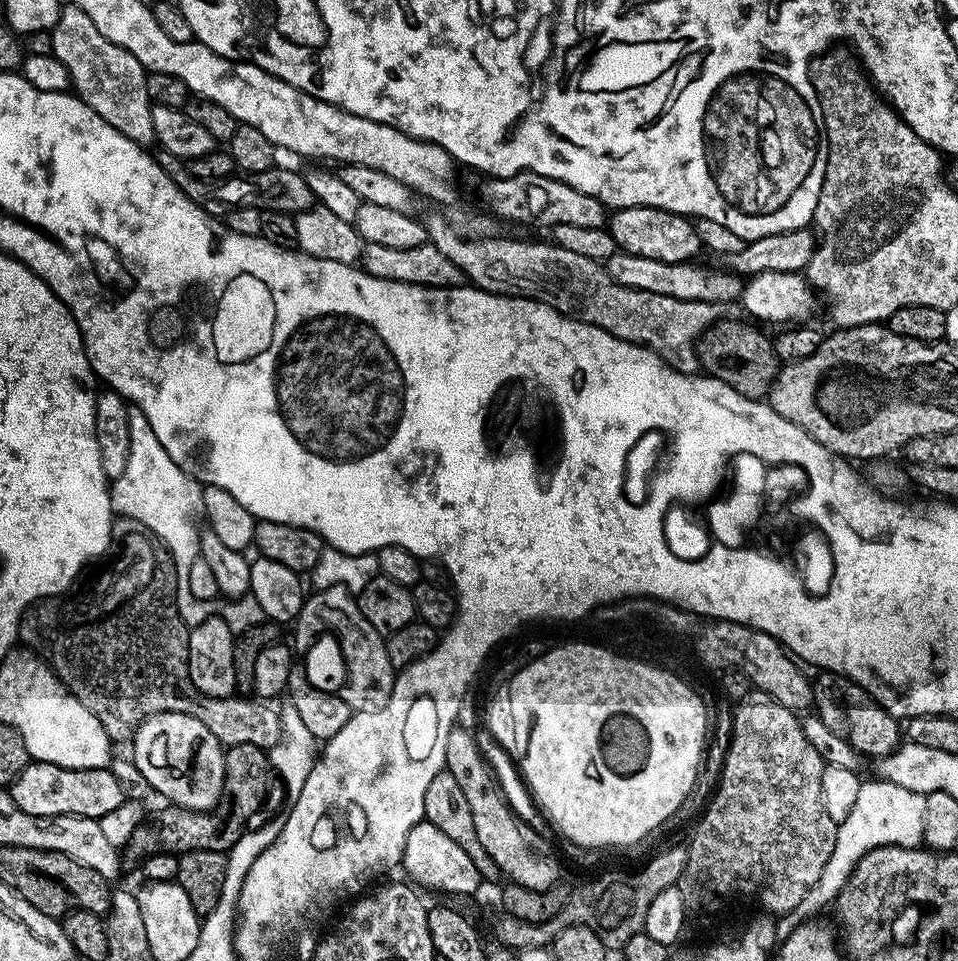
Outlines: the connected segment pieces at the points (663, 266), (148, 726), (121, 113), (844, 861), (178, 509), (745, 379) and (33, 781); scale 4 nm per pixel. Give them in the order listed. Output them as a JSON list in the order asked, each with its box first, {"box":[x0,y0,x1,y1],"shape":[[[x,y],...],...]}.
[{"box":[603,250,742,305],"shape":[[[617,250],[609,260],[603,261],[603,266],[610,278],[622,286],[634,290],[650,290],[650,294],[666,294],[666,298],[678,298],[686,302],[731,305],[742,291],[742,280],[736,273],[727,270],[711,272],[703,268],[700,262],[671,264]]]},{"box":[130,712,224,812],"shape":[[[163,712],[146,718],[130,741],[130,759],[146,778],[153,793],[165,796],[169,805],[207,812],[216,807],[224,792],[224,754],[220,740],[198,718]]]},{"box":[51,6,156,146],"shape":[[[71,6],[61,7],[60,17],[51,33],[52,55],[68,72],[75,95],[86,102],[94,114],[110,122],[118,134],[126,134],[126,138],[141,146],[151,145],[156,138],[152,122],[153,105],[146,94],[146,69],[138,62],[138,58],[102,38],[94,22],[90,22],[82,10]]]},{"box":[776,778,925,941],"shape":[[[879,778],[863,781],[858,790],[857,801],[840,825],[837,825],[834,851],[826,862],[825,869],[819,874],[818,882],[806,891],[805,897],[797,906],[783,913],[776,921],[776,939],[784,941],[806,921],[813,919],[822,908],[836,900],[842,886],[849,880],[854,866],[872,849],[886,845],[902,845],[903,848],[919,847],[923,843],[922,830],[925,817],[925,798],[917,791],[903,789],[893,783],[886,783]]]},{"box":[111,407,201,581],"shape":[[[129,407],[130,458],[126,458],[126,470],[122,478],[111,481],[112,510],[117,517],[137,520],[168,549],[172,561],[177,564],[180,581],[188,575],[189,561],[200,541],[201,529],[196,528],[196,514],[201,511],[201,485],[184,473],[162,450],[146,414]]]},{"box":[696,318,778,400],"shape":[[[725,318],[705,330],[696,342],[696,359],[707,375],[726,382],[738,394],[751,400],[767,397],[769,388],[776,380],[778,361],[772,340],[764,337],[755,325]]]},{"box":[10,762,126,820],"shape":[[[29,762],[18,774],[18,778],[10,785],[12,801],[18,810],[26,810],[26,814],[35,816],[85,816],[91,820],[100,820],[111,812],[120,808],[120,803],[125,803],[126,797],[122,786],[108,768],[63,768],[53,764]]]}]

